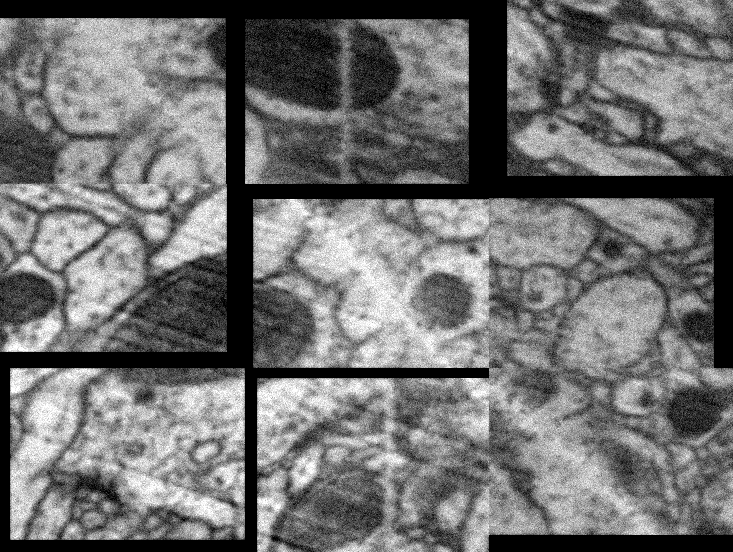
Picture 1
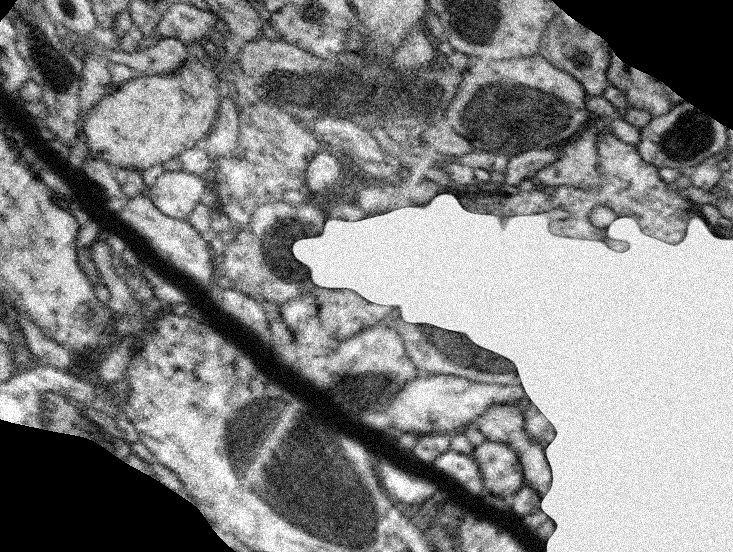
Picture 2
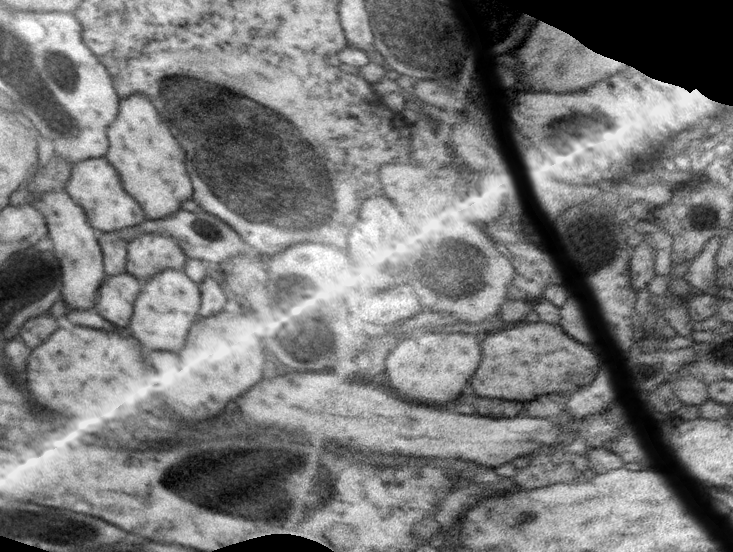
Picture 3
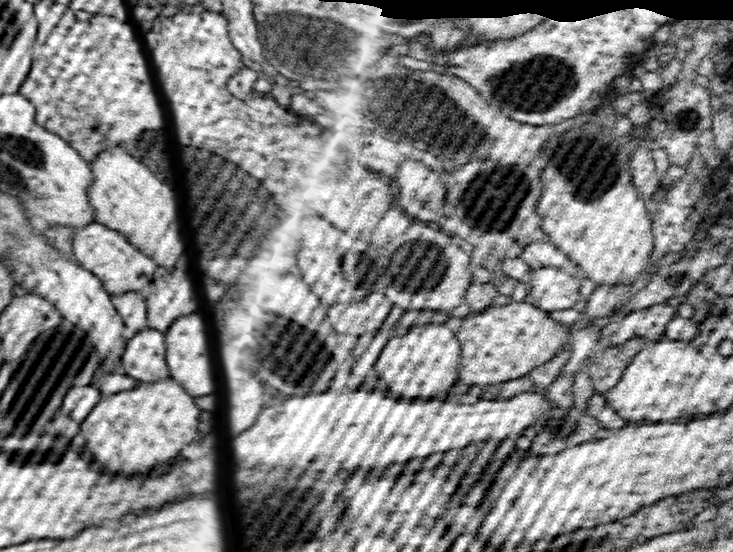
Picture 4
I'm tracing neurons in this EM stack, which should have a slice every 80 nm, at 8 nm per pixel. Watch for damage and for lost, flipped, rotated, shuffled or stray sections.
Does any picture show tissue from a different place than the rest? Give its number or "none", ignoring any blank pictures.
none

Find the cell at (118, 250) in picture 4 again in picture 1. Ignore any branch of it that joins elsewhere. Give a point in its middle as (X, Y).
(61, 235)

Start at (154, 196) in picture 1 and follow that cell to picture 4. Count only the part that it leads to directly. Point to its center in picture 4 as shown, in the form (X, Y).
(177, 292)

